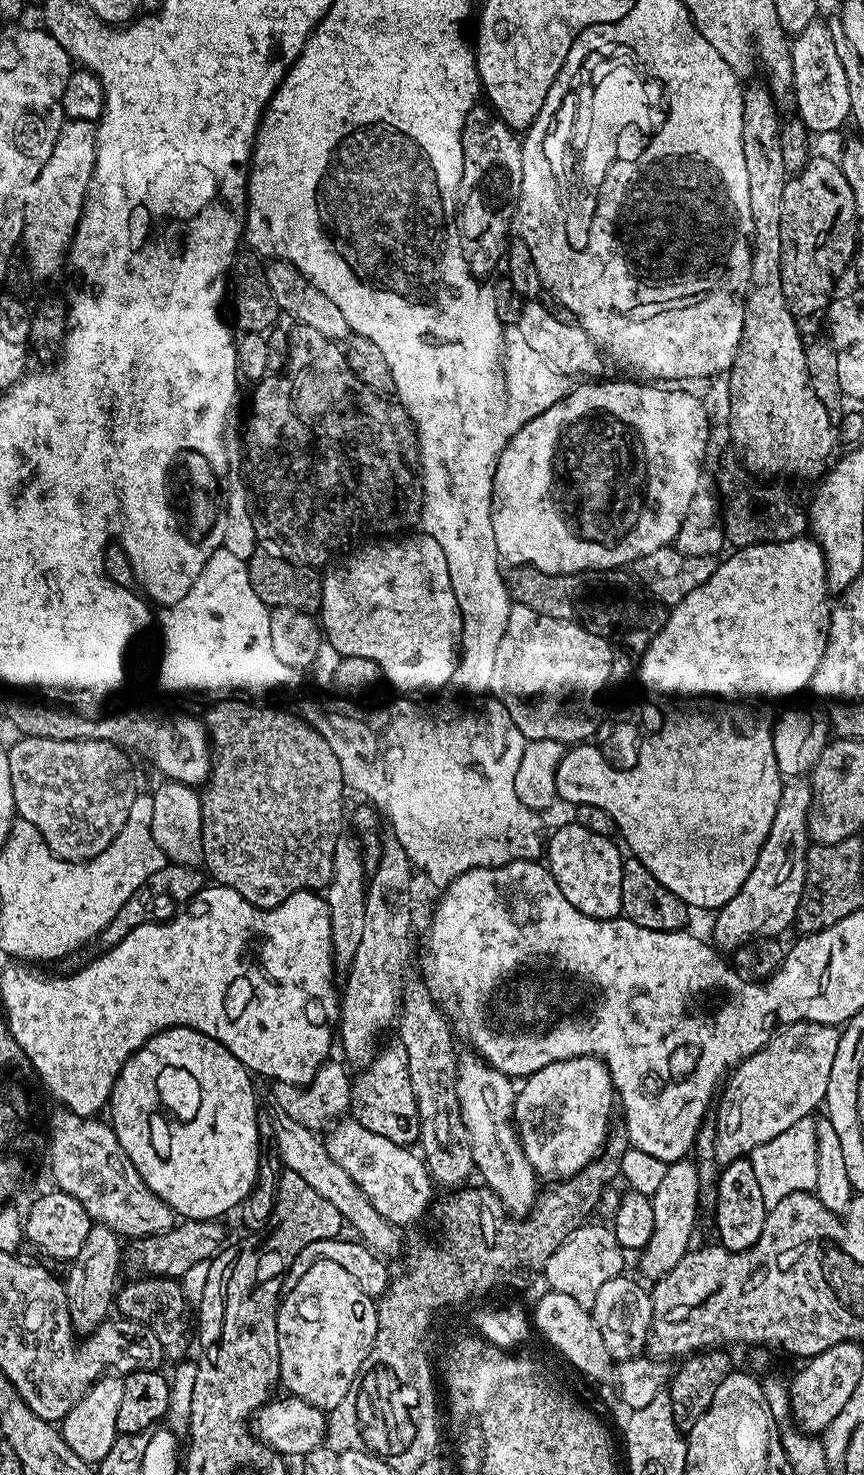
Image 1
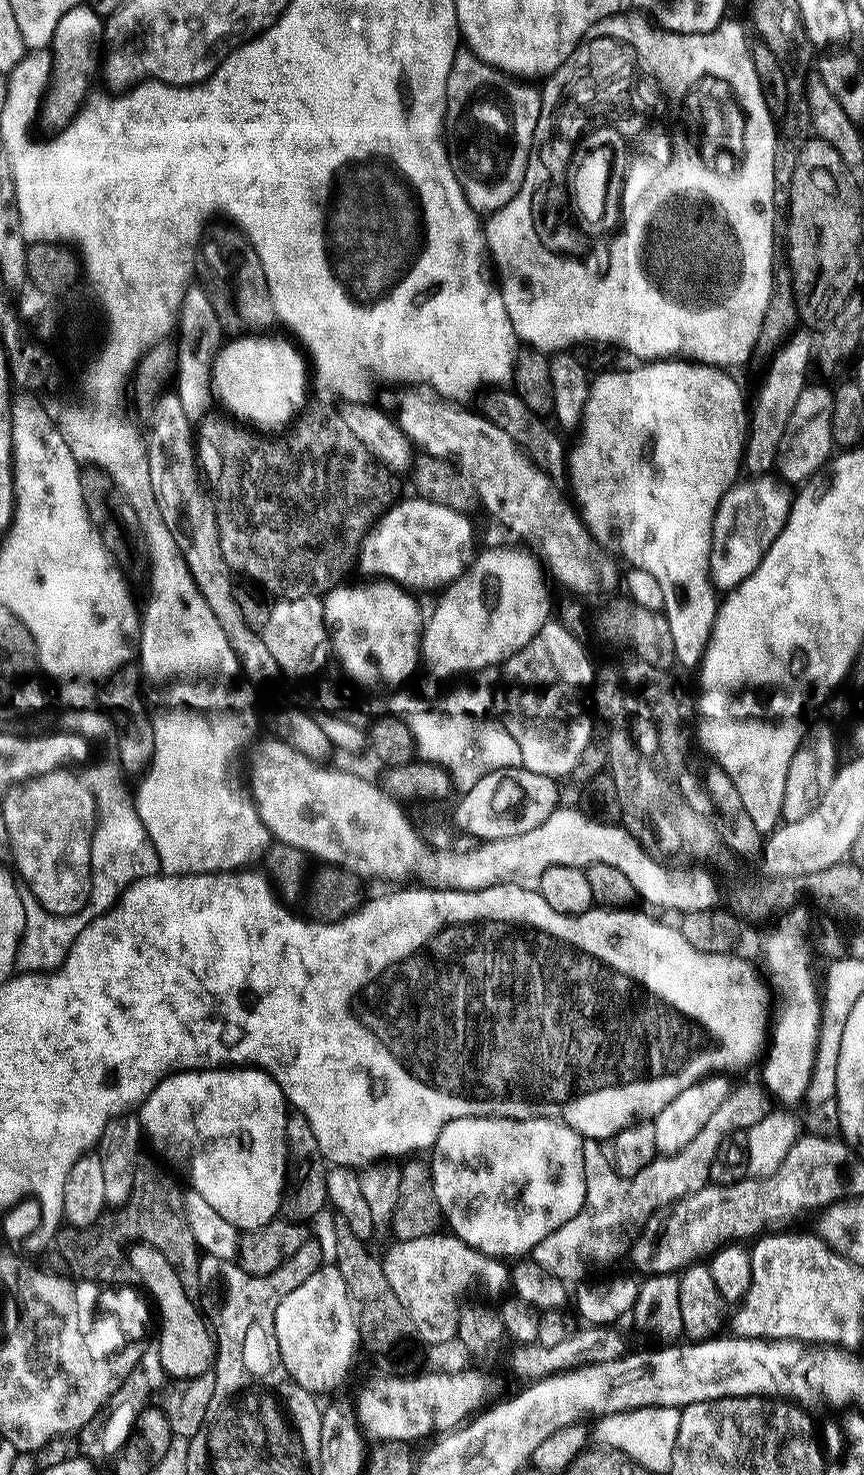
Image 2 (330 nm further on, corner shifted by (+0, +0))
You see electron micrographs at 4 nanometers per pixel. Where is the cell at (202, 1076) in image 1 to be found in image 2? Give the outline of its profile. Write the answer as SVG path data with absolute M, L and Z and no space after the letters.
M221 1066L207 1070L174 1072L160 1084L138 1109L143 1135L160 1152L192 1164L191 1187L226 1222L238 1230L253 1232L272 1223L280 1212L280 1196L284 1192L286 1149L284 1121L286 1119L284 1091L273 1082L267 1072L255 1066Z

